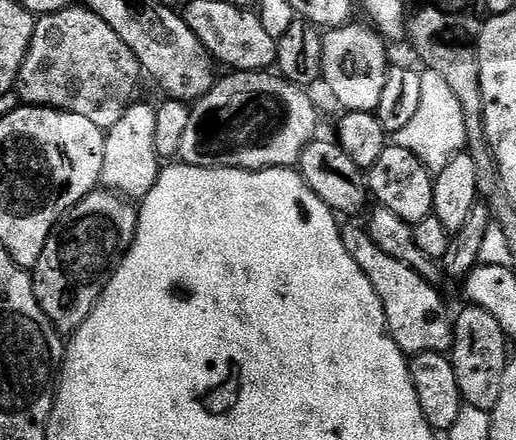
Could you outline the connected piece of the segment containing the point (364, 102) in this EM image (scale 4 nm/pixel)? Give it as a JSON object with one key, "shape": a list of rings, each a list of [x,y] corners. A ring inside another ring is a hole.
{"shape":[[[349,22],[342,28],[334,28],[323,33],[324,74],[322,80],[323,83],[328,83],[333,98],[341,104],[343,111],[375,112],[378,98],[382,98],[382,86],[386,86],[388,77],[389,45],[379,32],[371,27],[363,28],[356,23]]]}

